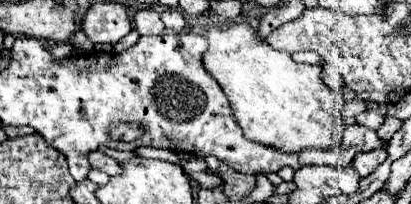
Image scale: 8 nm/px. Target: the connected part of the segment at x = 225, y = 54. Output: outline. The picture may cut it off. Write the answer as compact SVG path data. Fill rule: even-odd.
M229 22L229 24L223 24L223 26L207 26L205 28L205 34L203 34L209 42L209 48L207 52L203 54L203 66L207 68L207 72L211 76L215 76L215 80L219 82L219 86L223 86L223 92L227 92L227 100L231 102L231 108L235 112L235 118L237 118L237 124L243 128L243 134L249 138L249 140L255 140L255 142L265 142L267 146L273 146L273 148L279 148L283 152L291 152L291 150L303 150L303 148L329 148L329 146L335 146L341 142L341 134L343 134L343 118L337 110L341 98L329 88L323 84L321 80L321 66L311 66L311 64L299 64L291 58L291 54L287 52L279 52L275 50L273 46L269 46L265 40L261 40L257 36L257 28L253 28L251 24L247 22Z

